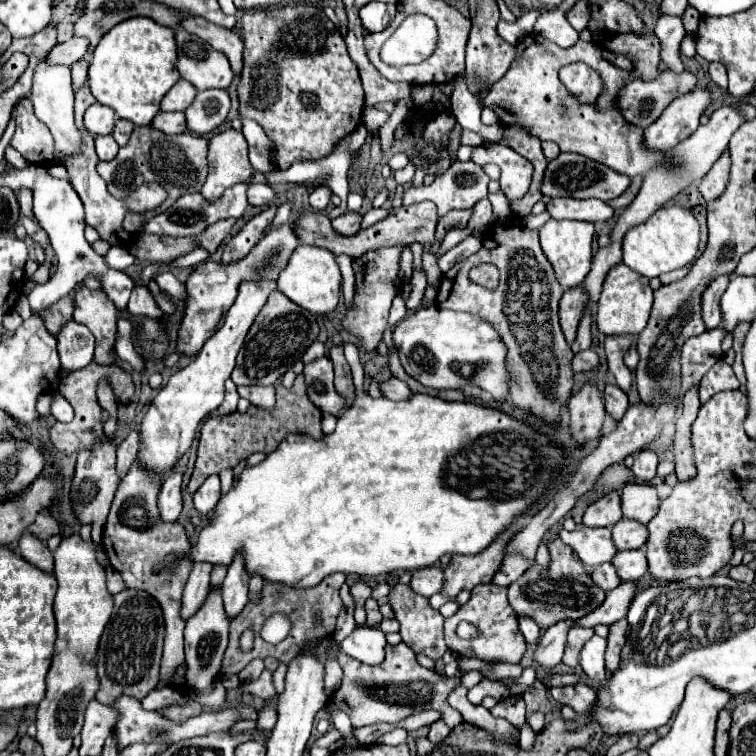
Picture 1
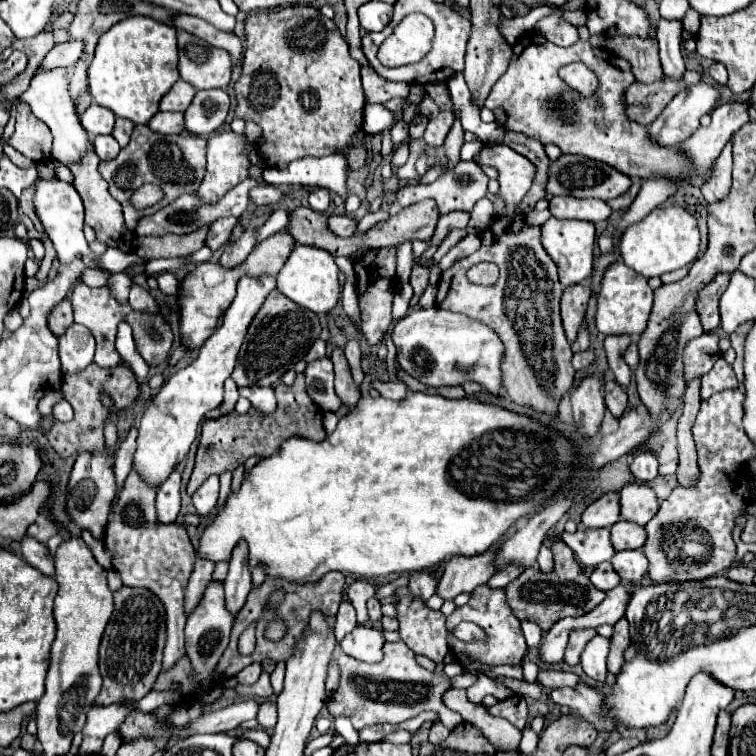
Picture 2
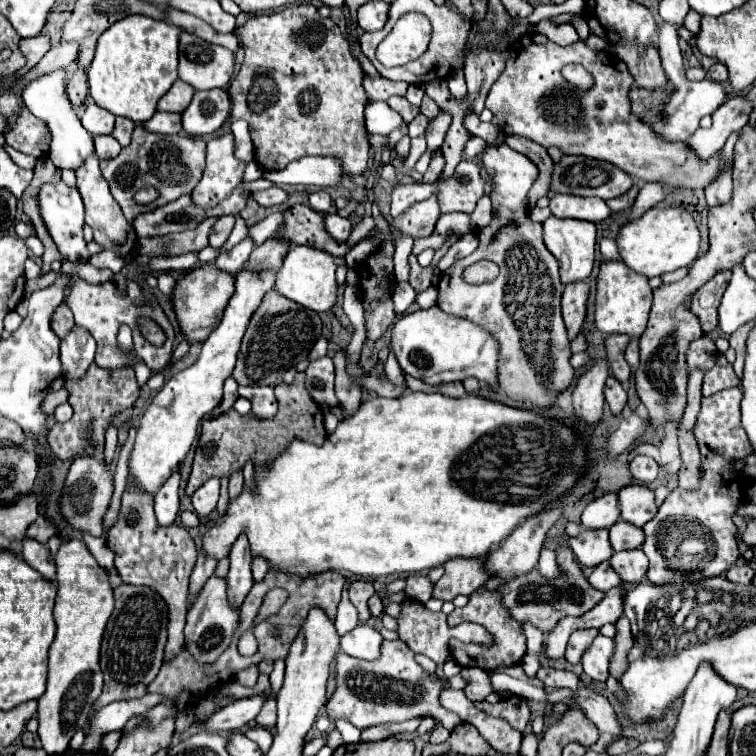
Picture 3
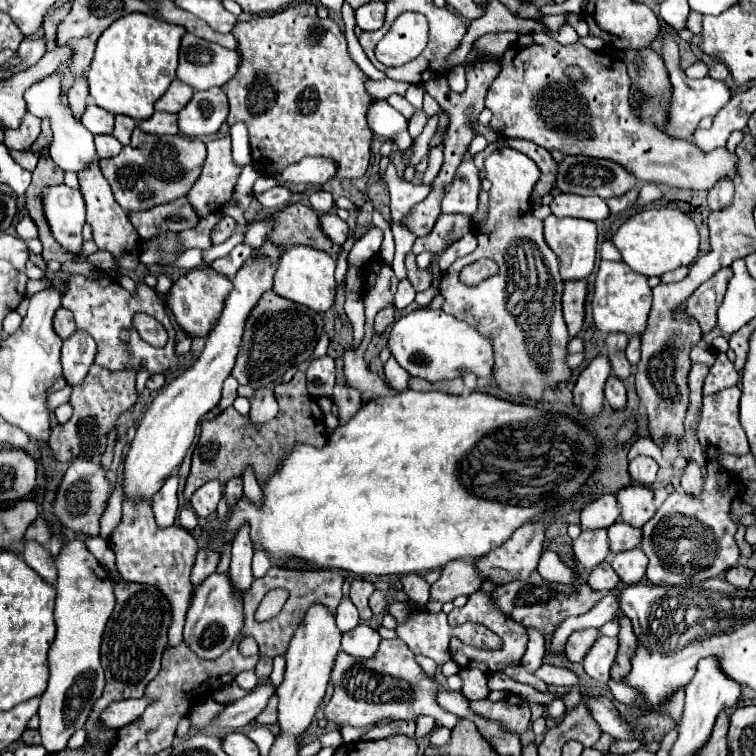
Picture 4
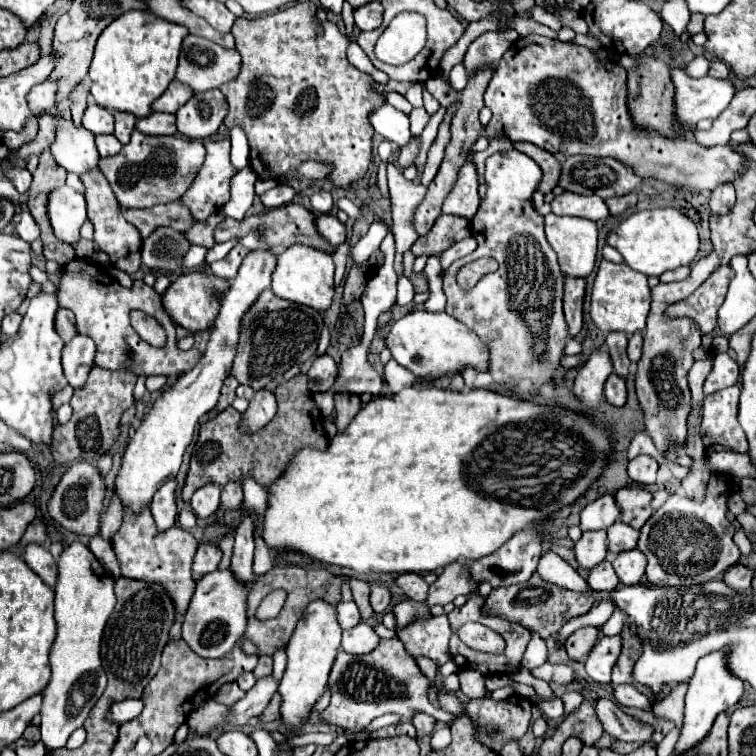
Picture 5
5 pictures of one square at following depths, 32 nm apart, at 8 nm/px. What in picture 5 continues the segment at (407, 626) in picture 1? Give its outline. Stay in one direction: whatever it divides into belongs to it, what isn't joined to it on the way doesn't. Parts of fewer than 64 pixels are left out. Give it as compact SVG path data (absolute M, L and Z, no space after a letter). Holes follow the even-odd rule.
M446 614L416 620L408 624L404 630L398 630L398 638L414 658L426 656L432 658L438 666L450 660L450 652L448 652L450 634L452 630Z

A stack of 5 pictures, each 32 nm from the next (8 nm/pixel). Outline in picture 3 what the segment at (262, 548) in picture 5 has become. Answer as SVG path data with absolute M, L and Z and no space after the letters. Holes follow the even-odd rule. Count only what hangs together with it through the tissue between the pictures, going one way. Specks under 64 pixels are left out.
M256 556L254 562L252 562L252 574L254 574L254 580L262 580L264 574L268 572L268 562L262 558L262 556Z

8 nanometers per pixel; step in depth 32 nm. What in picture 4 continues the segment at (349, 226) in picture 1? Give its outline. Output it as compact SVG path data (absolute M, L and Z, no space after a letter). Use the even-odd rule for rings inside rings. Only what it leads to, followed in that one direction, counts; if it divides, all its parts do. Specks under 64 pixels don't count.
M328 212L320 216L320 228L322 232L334 242L334 244L344 244L348 238L348 224L344 220L340 220L336 214Z

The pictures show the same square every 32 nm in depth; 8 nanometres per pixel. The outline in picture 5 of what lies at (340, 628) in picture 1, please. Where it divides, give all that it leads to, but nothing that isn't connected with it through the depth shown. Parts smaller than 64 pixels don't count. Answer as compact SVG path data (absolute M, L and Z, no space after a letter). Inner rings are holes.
M340 602L338 604L338 622L342 628L352 628L361 620L360 612L356 602Z

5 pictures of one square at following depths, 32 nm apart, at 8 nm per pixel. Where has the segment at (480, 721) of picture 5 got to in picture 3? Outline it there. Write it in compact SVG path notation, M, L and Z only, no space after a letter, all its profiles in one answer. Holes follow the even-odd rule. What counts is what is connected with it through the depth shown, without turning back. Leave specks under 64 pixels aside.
M508 696L496 704L490 704L486 700L482 702L474 702L474 706L494 718L502 718L506 720L512 728L516 728L518 732L524 732L528 722L530 722L530 708L528 708L528 700L520 698L520 696Z

